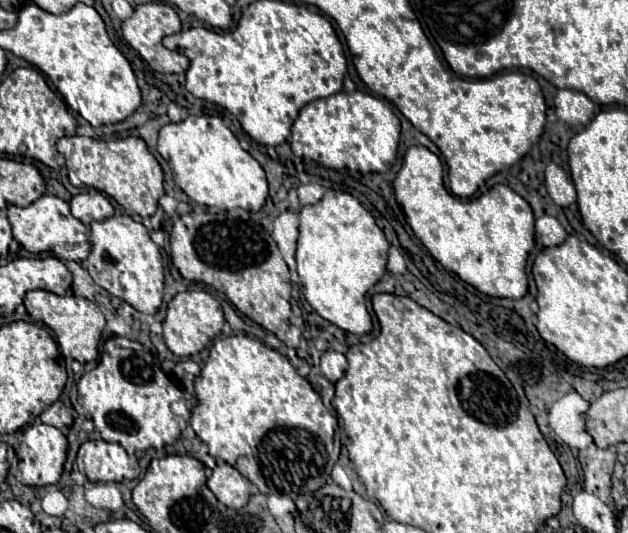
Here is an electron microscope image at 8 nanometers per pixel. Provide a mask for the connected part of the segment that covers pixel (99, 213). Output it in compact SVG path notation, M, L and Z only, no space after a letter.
M87 190L73 196L69 206L71 206L71 214L83 224L91 224L93 220L107 220L113 214L113 206L109 198L97 190Z

